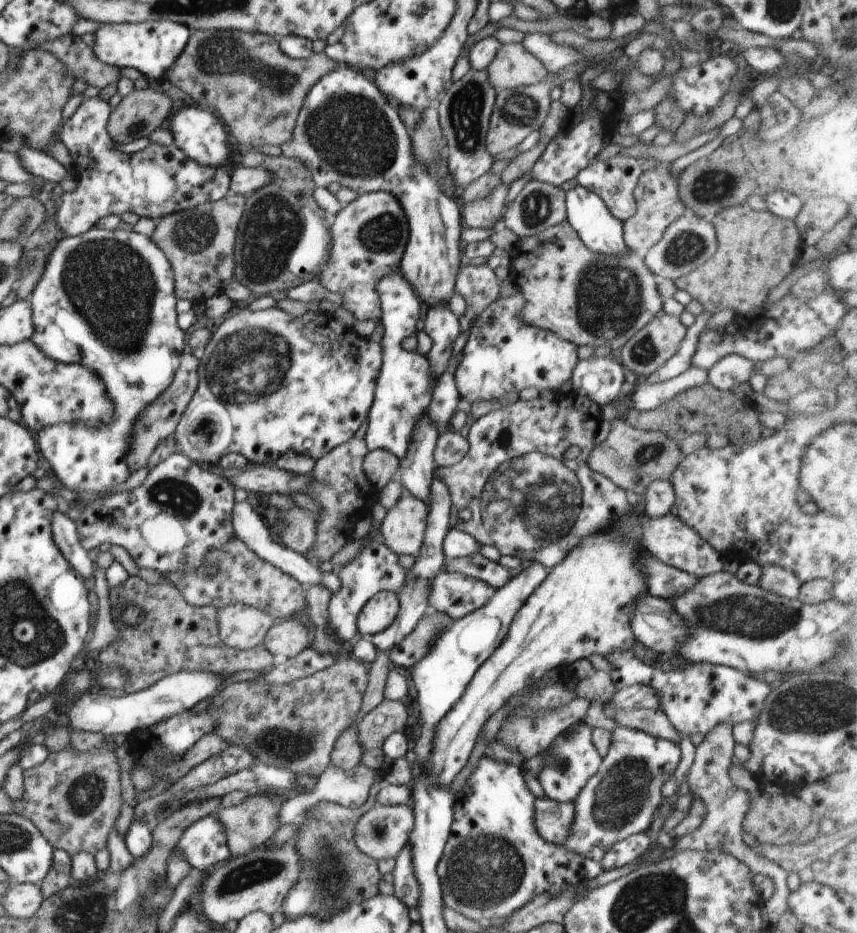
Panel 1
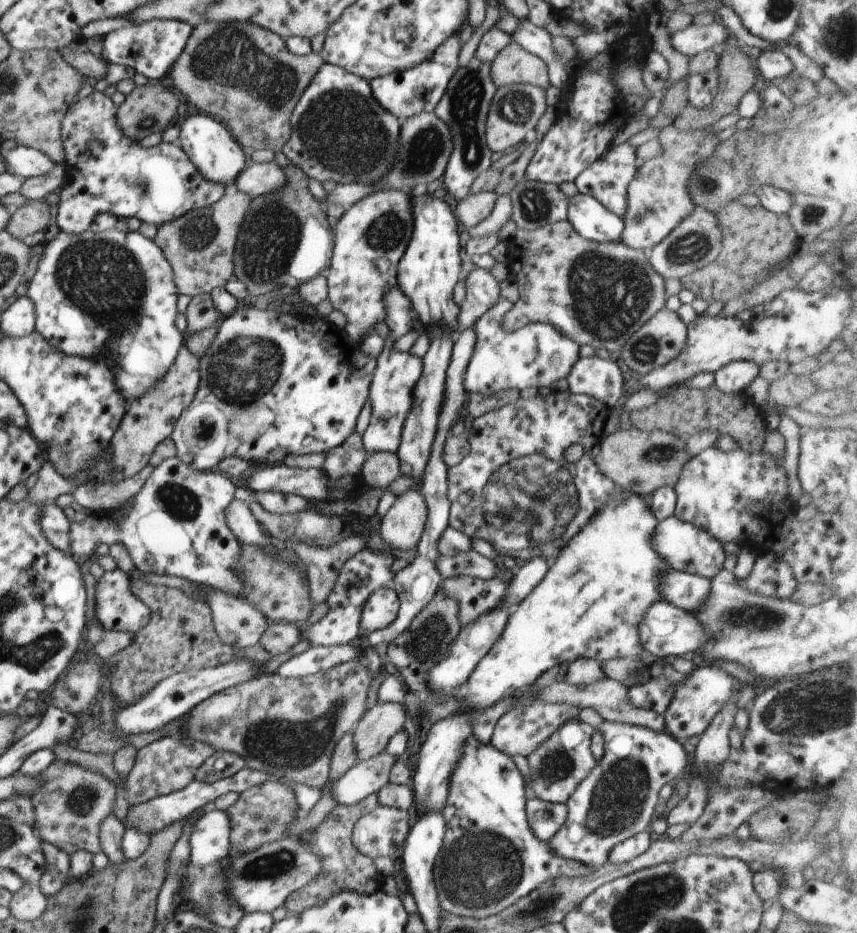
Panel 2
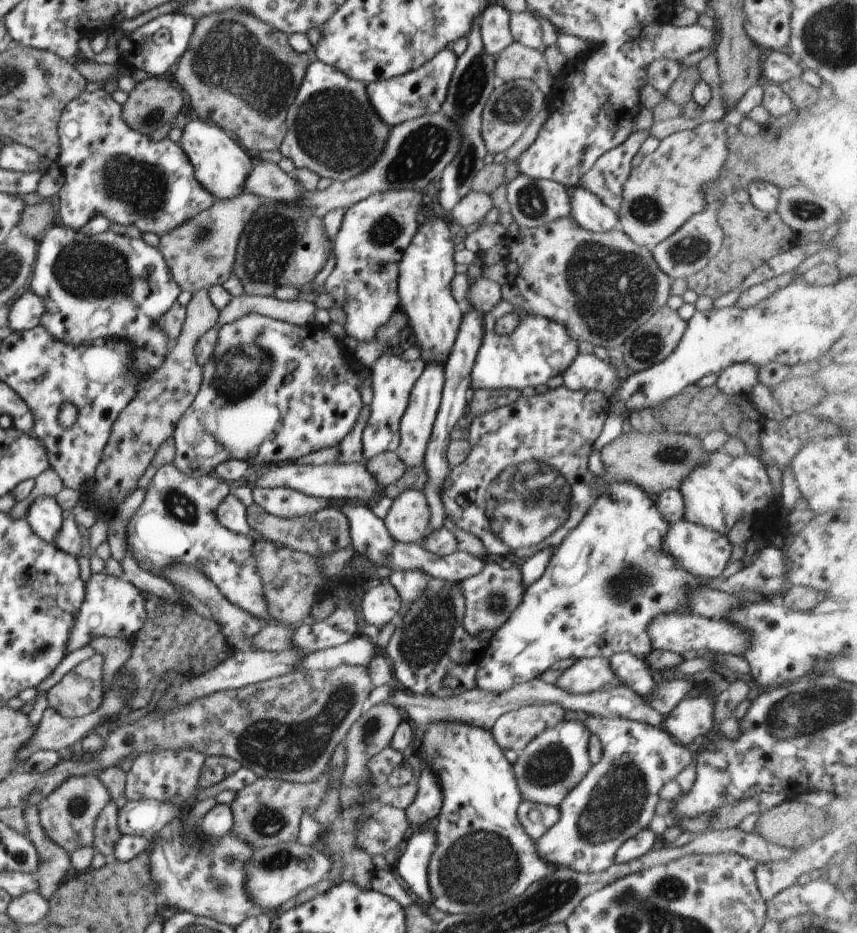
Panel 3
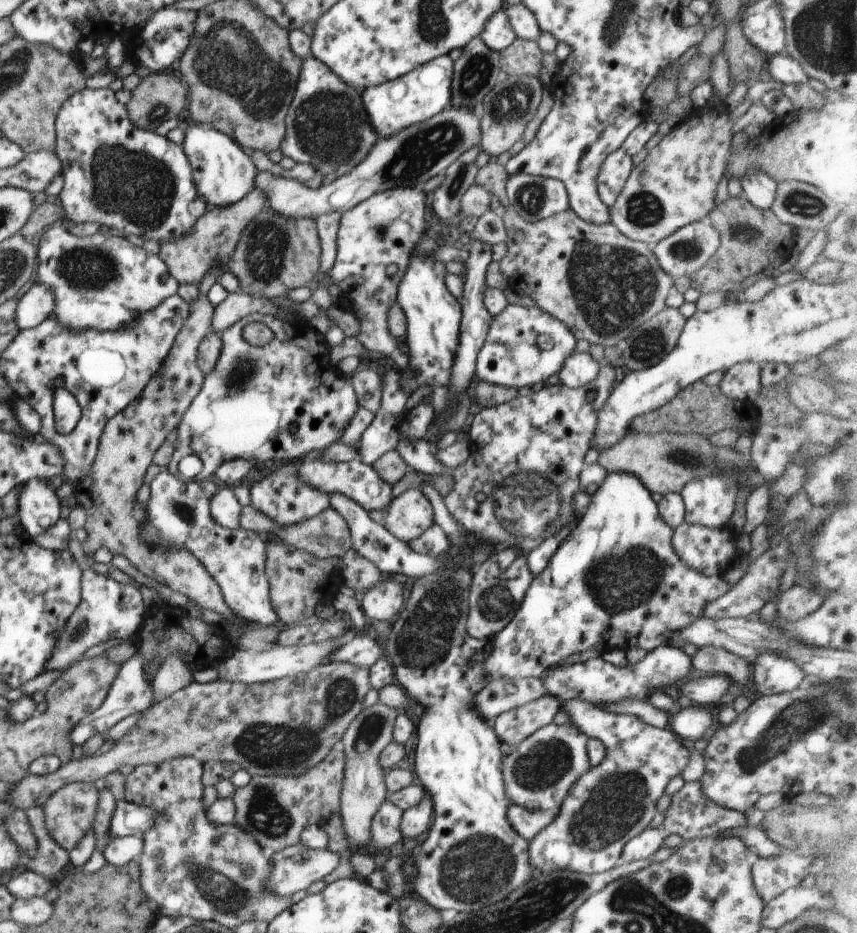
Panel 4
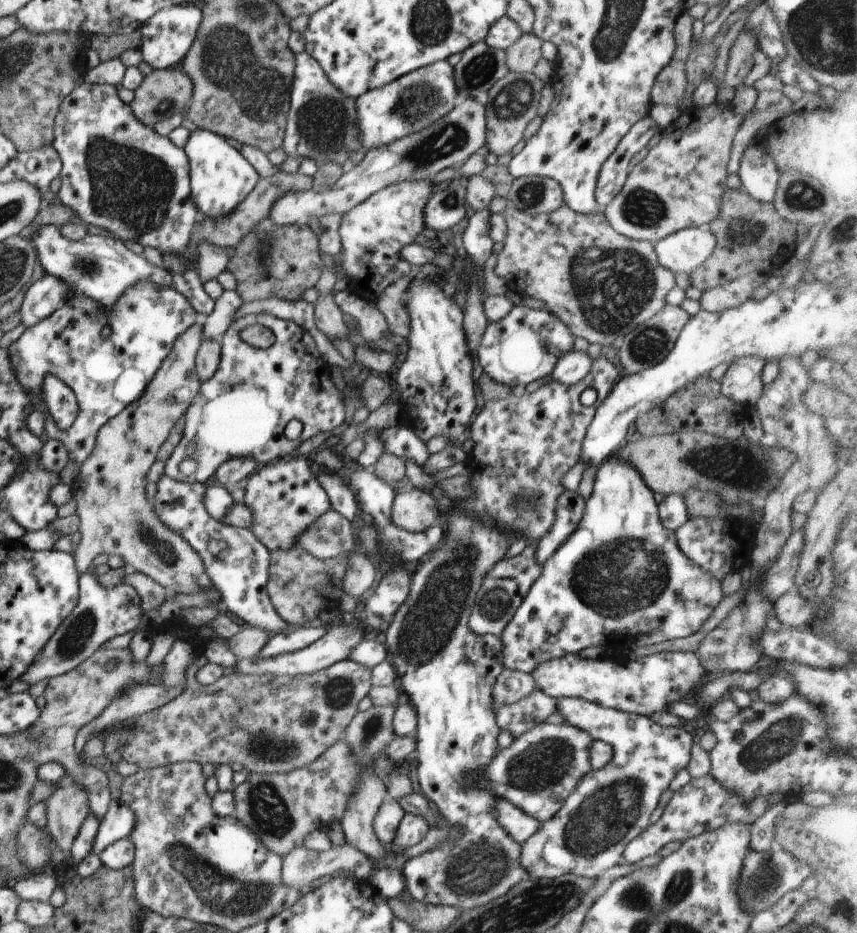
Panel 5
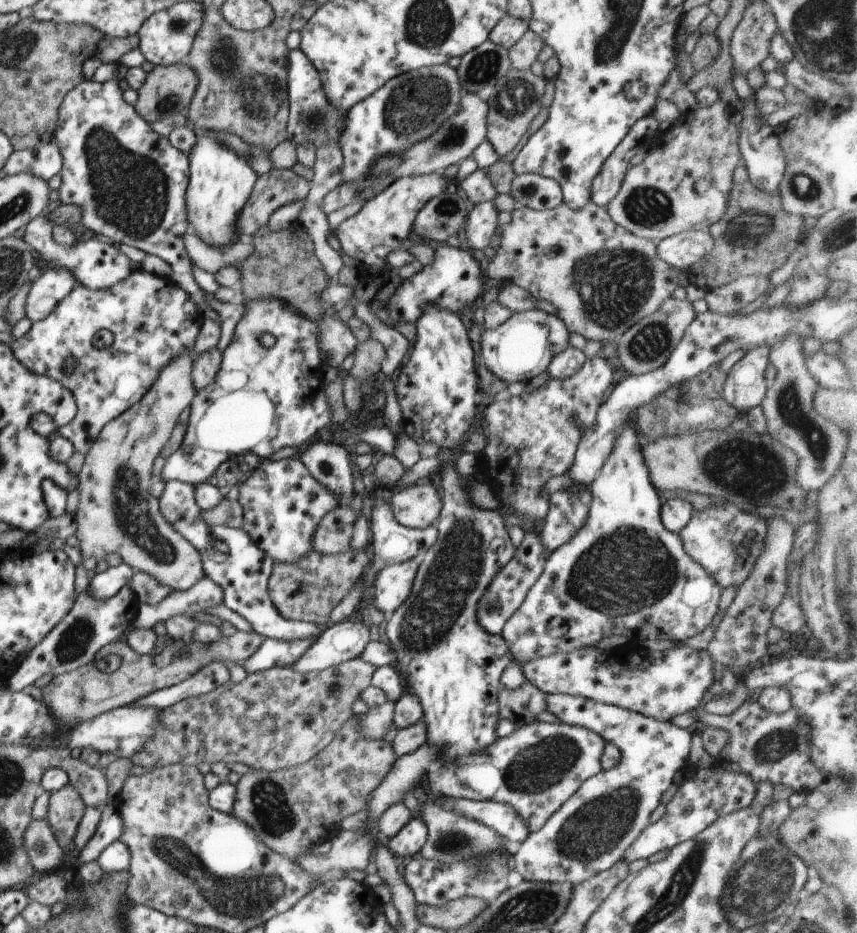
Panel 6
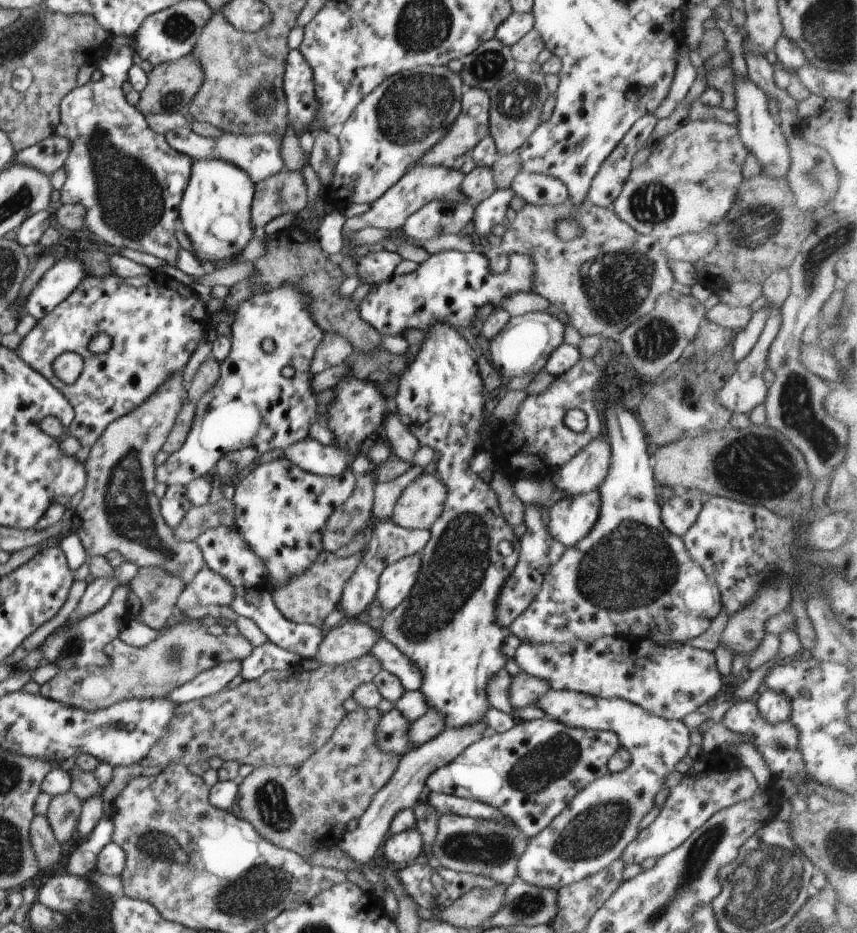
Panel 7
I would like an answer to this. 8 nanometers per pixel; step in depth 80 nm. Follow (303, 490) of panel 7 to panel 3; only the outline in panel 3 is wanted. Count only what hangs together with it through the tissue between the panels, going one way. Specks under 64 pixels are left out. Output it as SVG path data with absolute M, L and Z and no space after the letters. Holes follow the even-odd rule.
M288 487L253 489L253 502L277 517L291 519L311 515L331 506L328 499L310 496Z

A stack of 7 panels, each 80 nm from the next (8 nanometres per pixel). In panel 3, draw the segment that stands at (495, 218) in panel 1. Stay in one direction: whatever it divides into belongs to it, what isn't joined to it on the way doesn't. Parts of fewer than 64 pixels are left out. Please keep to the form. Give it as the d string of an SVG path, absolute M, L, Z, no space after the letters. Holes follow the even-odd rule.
M471 190L453 208L451 218L454 218L460 226L466 227L474 222L482 222L492 208L490 194L484 191Z

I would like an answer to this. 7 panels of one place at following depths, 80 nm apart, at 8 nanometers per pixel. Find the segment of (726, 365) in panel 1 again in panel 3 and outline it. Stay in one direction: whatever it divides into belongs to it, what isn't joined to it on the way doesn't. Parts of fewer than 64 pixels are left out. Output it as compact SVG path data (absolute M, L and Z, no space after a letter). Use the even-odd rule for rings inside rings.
M751 362L736 363L725 368L716 381L716 386L724 394L751 397L758 382L759 367Z

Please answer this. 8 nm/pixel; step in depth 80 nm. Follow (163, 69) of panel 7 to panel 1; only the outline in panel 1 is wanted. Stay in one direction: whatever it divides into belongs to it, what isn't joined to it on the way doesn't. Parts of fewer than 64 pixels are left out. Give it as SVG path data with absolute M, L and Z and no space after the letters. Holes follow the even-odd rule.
M134 89L111 112L107 131L116 144L146 138L170 118L171 110L172 99L163 91Z

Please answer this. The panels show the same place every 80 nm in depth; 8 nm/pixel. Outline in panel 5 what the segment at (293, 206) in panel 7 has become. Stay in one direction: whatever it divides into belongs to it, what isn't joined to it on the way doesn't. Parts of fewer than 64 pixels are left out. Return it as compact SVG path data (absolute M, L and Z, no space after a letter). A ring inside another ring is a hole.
M278 171L272 177L260 177L252 192L235 208L228 216L222 219L212 220L208 218L200 219L197 226L189 238L189 254L184 257L176 255L162 255L164 268L172 274L181 273L188 265L192 265L197 270L195 264L195 246L198 241L206 241L214 246L235 248L237 244L250 232L260 221L269 216L275 202L285 194L295 192L306 192L313 188L313 177L302 173L286 173Z

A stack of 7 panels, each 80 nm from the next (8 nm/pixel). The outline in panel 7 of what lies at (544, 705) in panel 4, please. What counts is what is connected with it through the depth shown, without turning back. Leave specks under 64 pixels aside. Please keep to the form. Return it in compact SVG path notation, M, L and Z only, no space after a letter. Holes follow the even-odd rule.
M520 671L511 686L510 709L535 706L535 700L550 689L550 683L527 672Z

